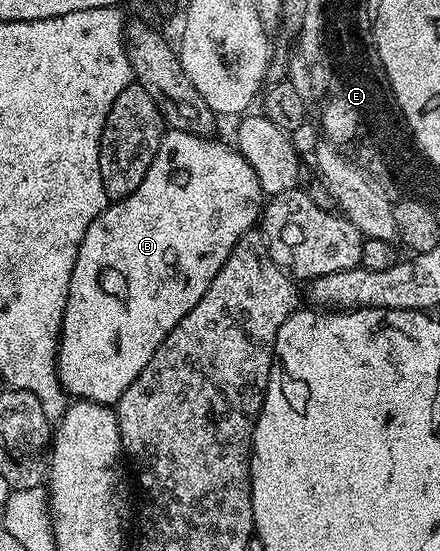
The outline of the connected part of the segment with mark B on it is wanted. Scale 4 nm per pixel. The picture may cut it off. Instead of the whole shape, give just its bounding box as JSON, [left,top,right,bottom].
[57,128,265,406]

